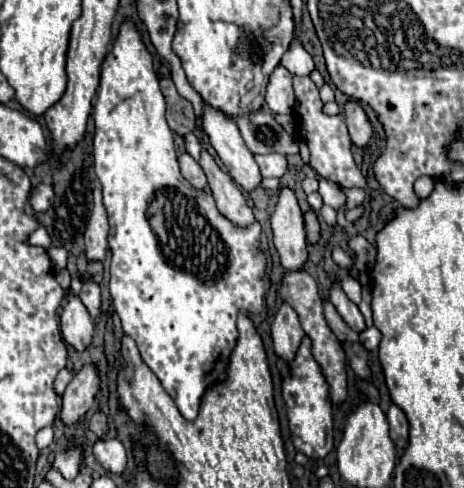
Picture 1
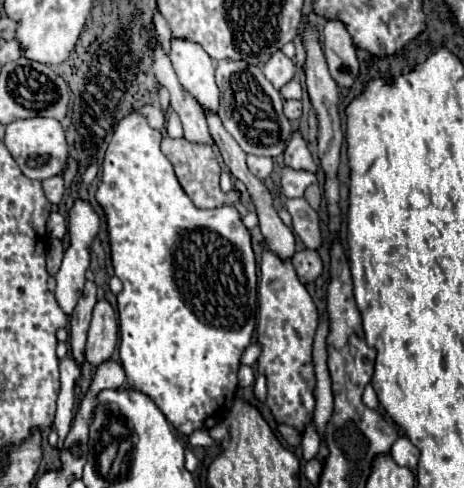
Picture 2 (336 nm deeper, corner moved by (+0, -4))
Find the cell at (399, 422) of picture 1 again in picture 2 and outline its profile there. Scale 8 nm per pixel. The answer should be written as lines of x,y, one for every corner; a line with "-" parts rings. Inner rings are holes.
401,436
393,448
391,448
391,458
399,464
399,466
407,466
411,470
417,468
417,462
419,462
419,450
409,442
409,438

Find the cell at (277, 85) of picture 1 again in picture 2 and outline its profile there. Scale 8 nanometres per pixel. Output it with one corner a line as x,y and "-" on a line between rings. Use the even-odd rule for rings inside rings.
277,50
275,54
271,54
271,58
263,64
263,72
265,76
269,78
269,82
279,90
283,84
287,84
297,68
295,68
295,62
291,58
287,58
281,50

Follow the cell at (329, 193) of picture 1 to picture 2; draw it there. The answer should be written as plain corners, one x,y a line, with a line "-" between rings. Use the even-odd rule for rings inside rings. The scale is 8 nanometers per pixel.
285,166
281,172
281,186
283,186
283,192
287,198
303,196
305,188
313,182
317,182
317,176
309,170
293,170
293,168

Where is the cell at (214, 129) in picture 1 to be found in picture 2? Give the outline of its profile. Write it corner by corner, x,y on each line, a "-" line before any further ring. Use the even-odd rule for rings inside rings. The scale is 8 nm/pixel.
171,38
169,58
185,90
189,90
203,108
209,106
209,110
217,110
219,90
213,78
215,62
201,48
201,44
189,38

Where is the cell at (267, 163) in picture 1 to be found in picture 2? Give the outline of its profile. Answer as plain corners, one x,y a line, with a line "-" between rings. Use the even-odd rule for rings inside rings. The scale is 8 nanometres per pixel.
249,154
249,156
247,156
247,168
249,168
249,172
255,174
257,178
265,180
265,178
269,178
269,174
273,172
273,160
271,160
271,158
265,158
265,156

